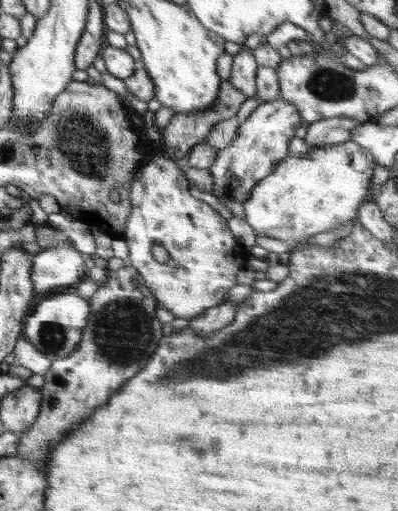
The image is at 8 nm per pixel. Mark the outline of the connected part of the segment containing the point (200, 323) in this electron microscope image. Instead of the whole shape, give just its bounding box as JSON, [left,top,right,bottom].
[188,299,238,337]

